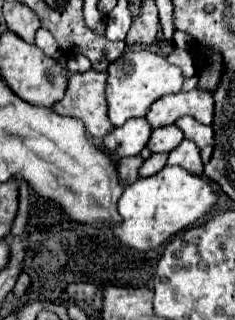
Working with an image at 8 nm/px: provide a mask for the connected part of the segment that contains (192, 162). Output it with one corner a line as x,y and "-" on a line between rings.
183,140
175,150
171,150
167,164
169,166
173,166
173,164
183,166
185,170
199,174
199,176
203,174
203,162
201,162
201,156
199,156
199,148
191,140

